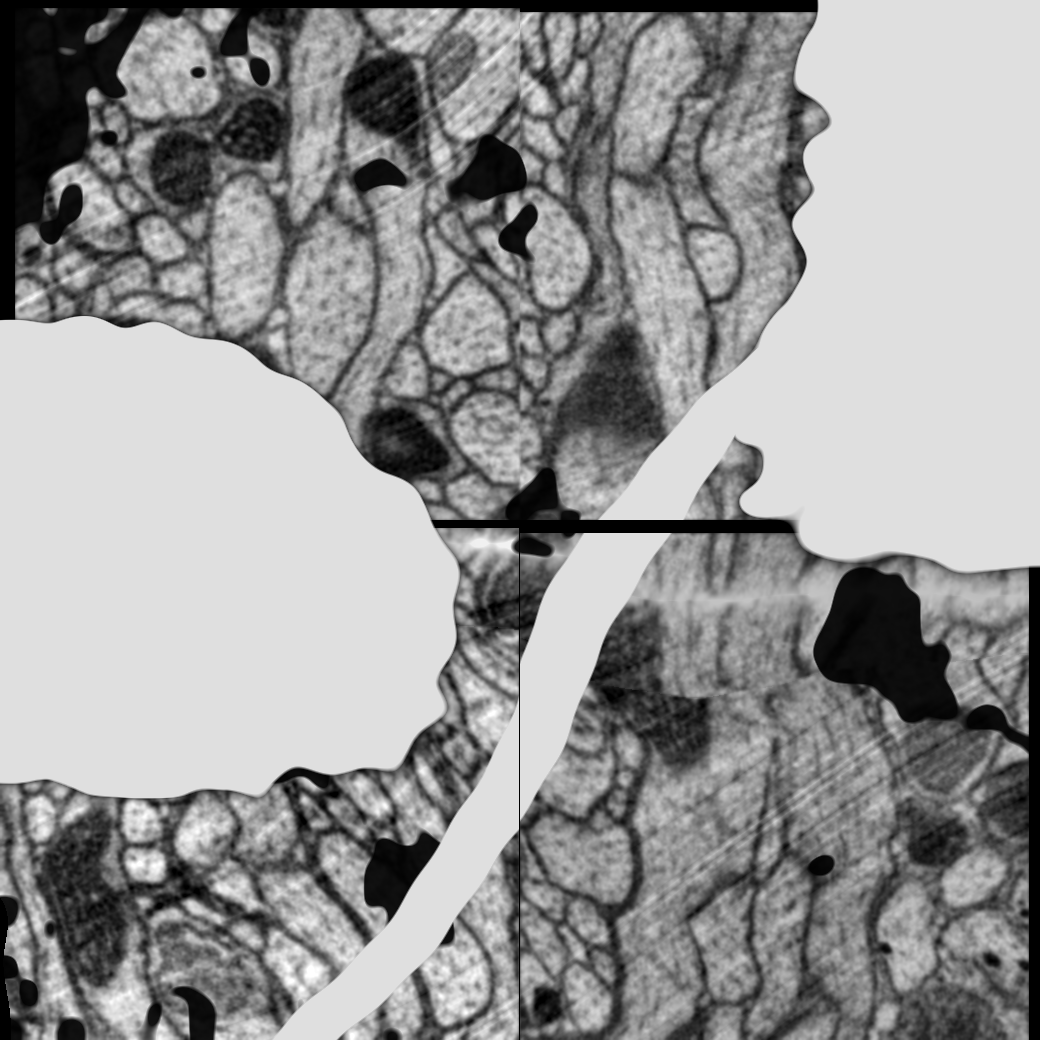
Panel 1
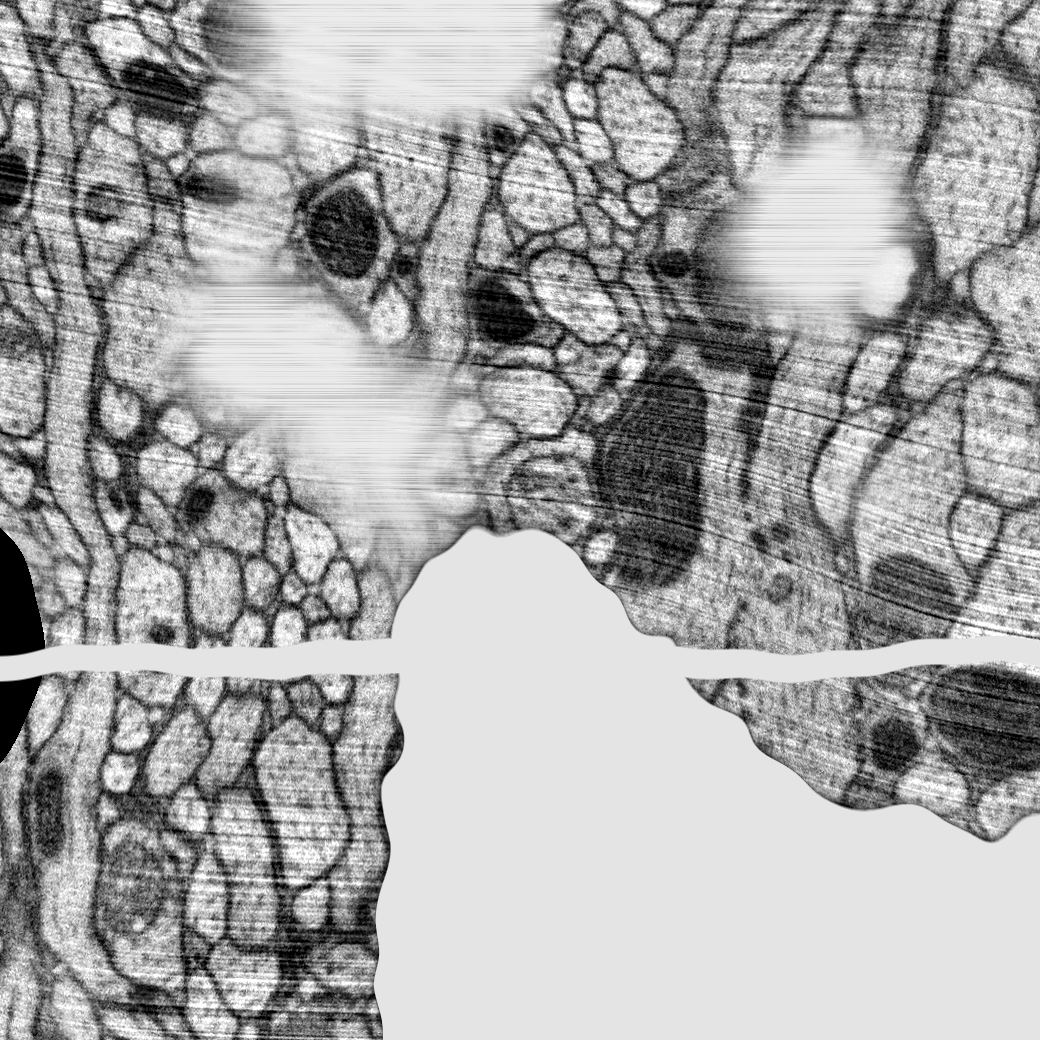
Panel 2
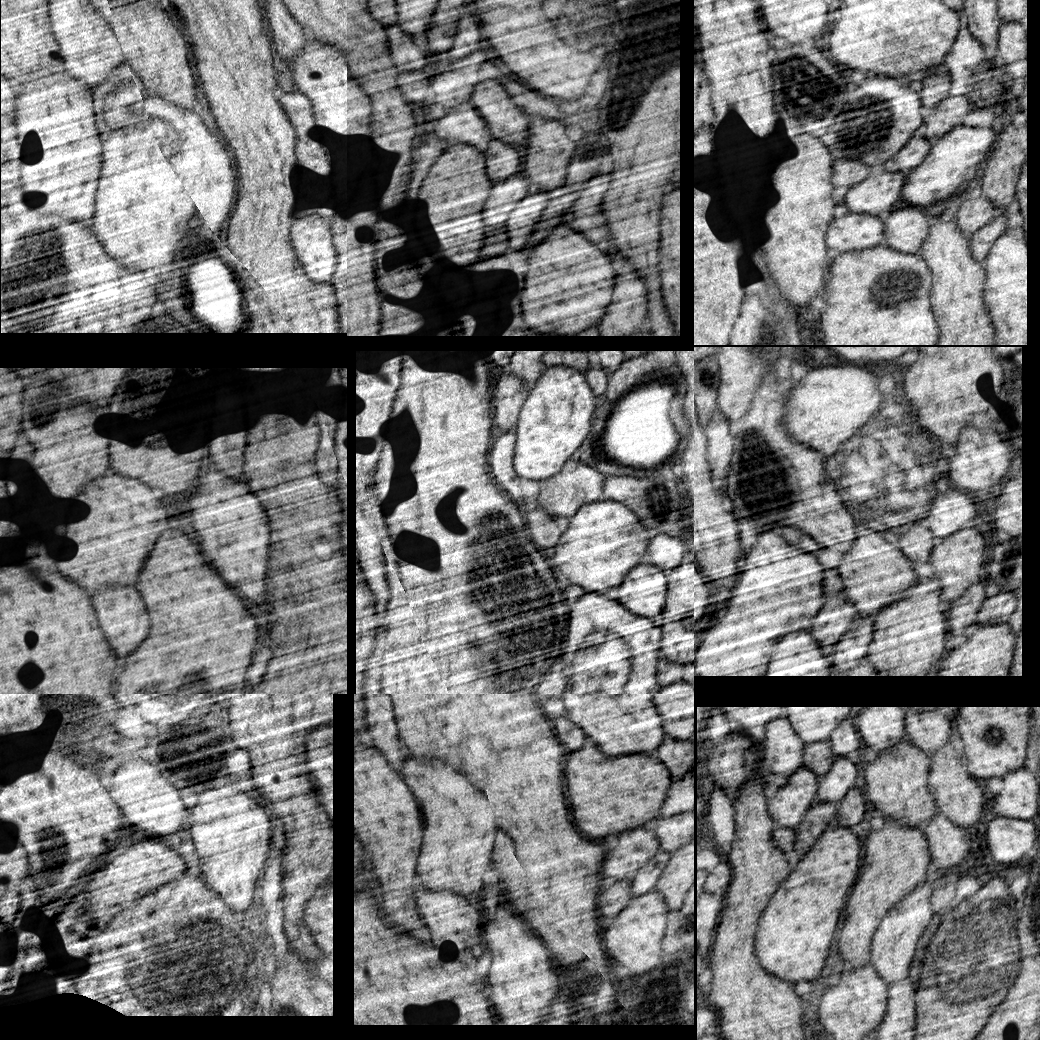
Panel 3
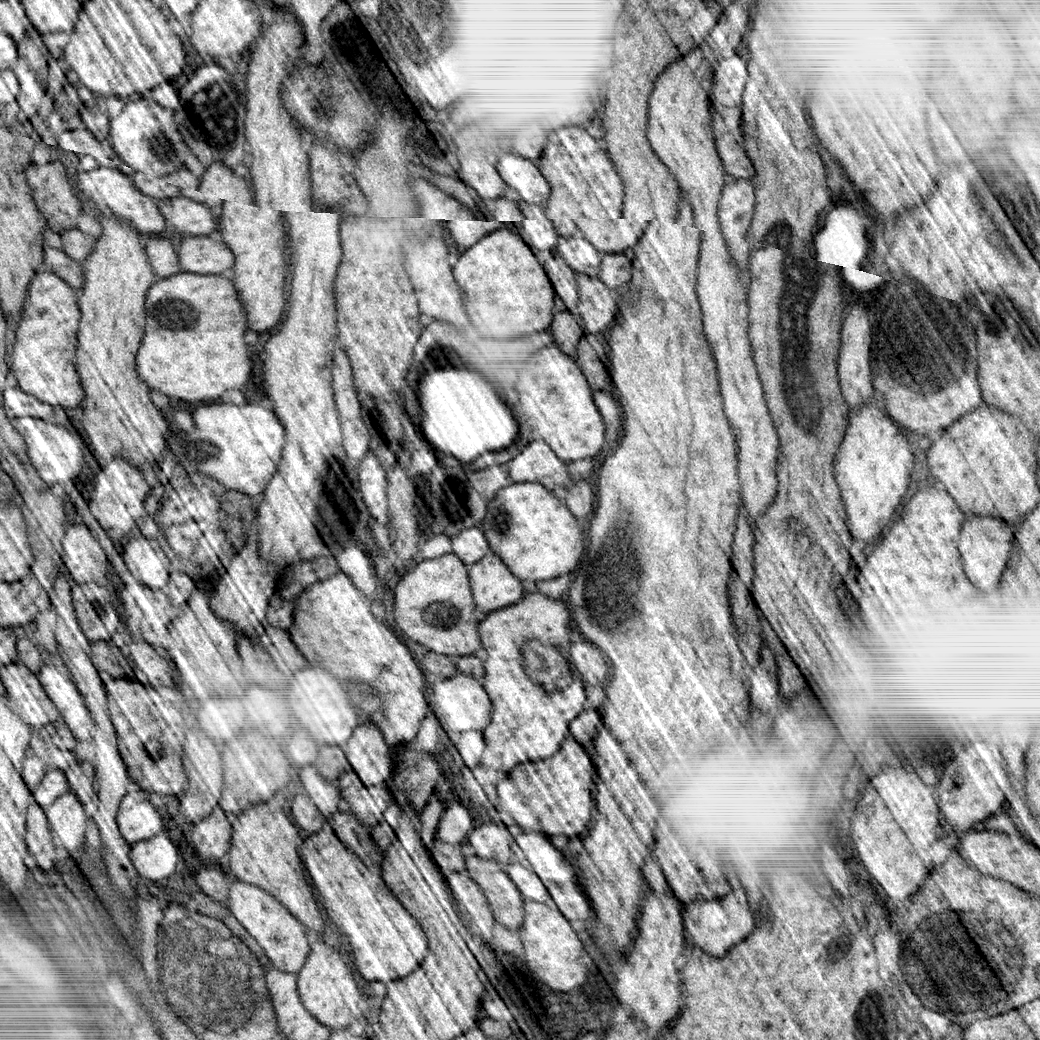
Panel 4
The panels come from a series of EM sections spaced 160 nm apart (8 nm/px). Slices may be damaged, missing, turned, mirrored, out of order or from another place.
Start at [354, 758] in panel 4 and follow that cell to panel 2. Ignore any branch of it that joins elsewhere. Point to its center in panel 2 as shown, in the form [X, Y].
[339, 586]

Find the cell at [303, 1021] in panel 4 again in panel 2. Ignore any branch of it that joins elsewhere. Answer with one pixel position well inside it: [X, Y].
[216, 1029]

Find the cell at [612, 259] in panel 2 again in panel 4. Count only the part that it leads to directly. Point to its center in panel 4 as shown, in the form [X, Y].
[567, 328]

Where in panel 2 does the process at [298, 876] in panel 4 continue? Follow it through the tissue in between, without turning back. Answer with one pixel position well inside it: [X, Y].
[254, 917]

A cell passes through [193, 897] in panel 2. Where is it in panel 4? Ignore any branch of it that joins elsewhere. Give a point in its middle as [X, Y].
[281, 936]

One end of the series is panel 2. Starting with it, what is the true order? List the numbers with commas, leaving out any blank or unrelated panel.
2, 1, 3, 4

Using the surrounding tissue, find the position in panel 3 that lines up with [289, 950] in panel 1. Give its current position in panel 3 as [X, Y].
[912, 924]

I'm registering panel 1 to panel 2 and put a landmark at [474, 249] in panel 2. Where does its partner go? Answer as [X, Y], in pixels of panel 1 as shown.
[389, 389]

